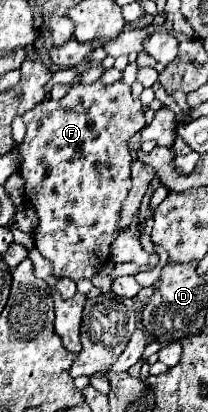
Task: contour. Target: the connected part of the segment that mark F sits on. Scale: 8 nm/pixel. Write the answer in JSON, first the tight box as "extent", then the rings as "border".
{"extent":[19,81,145,281],"border":[[[115,81],[113,85],[103,85],[103,83],[93,83],[93,85],[75,85],[67,91],[65,97],[61,99],[45,99],[41,101],[37,107],[33,107],[31,111],[27,111],[23,115],[23,121],[27,125],[27,133],[25,133],[25,139],[23,143],[19,145],[19,155],[21,155],[21,165],[19,165],[19,175],[25,179],[25,203],[29,203],[35,213],[37,213],[37,227],[33,231],[33,241],[35,241],[35,247],[39,249],[39,253],[49,259],[53,263],[53,277],[69,277],[73,281],[81,281],[81,279],[93,279],[109,261],[109,255],[111,255],[111,243],[115,241],[119,229],[119,219],[121,219],[121,205],[129,193],[129,187],[131,187],[131,163],[133,163],[133,157],[129,155],[127,151],[127,141],[131,135],[135,135],[139,129],[145,127],[145,117],[141,115],[141,101],[139,99],[133,99],[131,97],[131,87],[127,87],[125,83],[121,81]]]}

